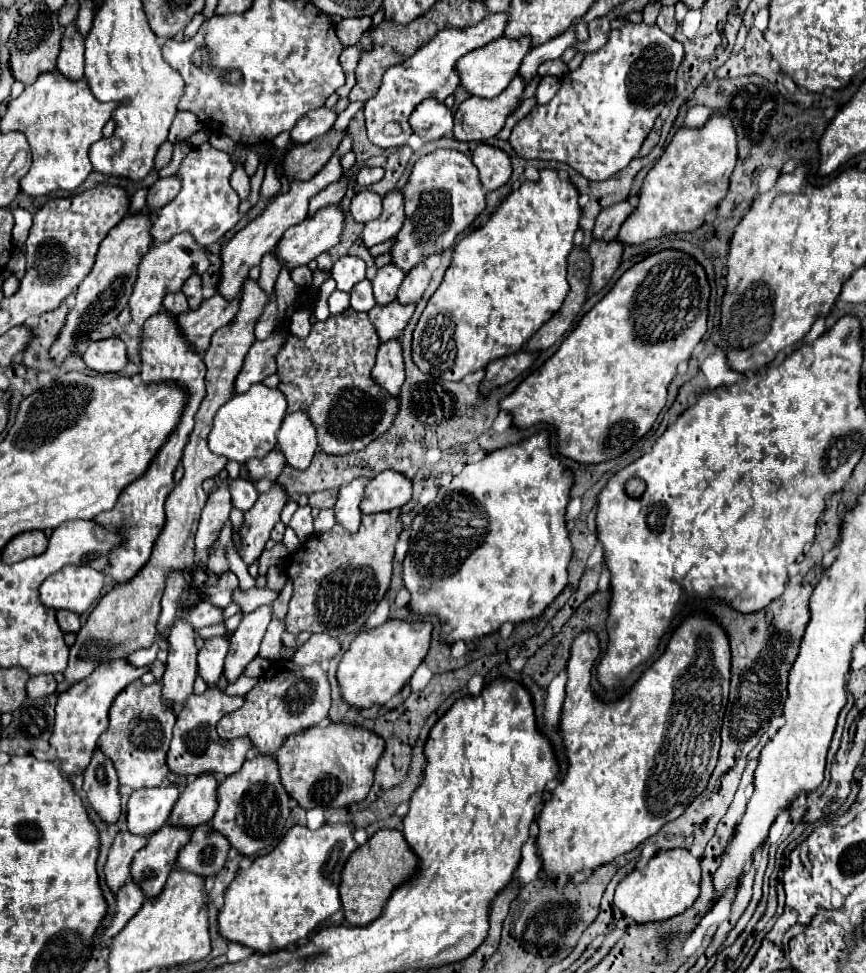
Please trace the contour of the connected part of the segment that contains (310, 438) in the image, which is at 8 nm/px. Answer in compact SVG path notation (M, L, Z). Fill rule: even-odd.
M295 411L283 419L277 433L277 447L285 455L287 465L295 469L307 469L317 451L317 433L307 413Z

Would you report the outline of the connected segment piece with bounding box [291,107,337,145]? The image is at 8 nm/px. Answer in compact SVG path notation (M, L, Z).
M327 107L315 109L313 113L307 113L307 117L301 119L295 125L295 129L291 129L291 141L305 145L307 141L327 133L335 125L335 119L337 119L337 115L333 109L327 109Z

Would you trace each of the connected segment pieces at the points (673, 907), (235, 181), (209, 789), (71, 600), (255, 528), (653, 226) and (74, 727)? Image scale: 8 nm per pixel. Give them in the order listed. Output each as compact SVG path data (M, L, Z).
M687 849L659 851L641 871L631 871L615 889L615 907L635 923L671 919L689 909L699 897L701 867Z
M235 167L235 171L233 171L233 175L231 175L231 187L237 191L237 195L241 197L241 199L245 199L247 195L249 195L249 175L245 173L245 169L239 169L239 167Z
M205 773L191 781L179 795L169 823L173 827L195 829L197 825L209 823L217 811L217 785L213 773Z
M69 565L49 575L39 587L39 599L45 607L85 613L101 595L103 573L91 567Z
M273 485L267 493L259 495L259 499L249 511L245 511L243 527L237 529L241 545L235 549L247 567L263 553L265 543L269 541L269 533L279 521L279 513L285 503L285 491L279 485Z
M727 115L711 117L703 129L689 129L689 127L677 129L665 153L661 155L661 159L647 173L641 193L639 193L639 205L621 225L617 239L623 245L643 245L645 241L661 239L663 235L669 235L669 233L689 233L689 231L699 229L705 221L705 215L711 209L715 209L725 197L735 161L737 161L737 135Z
M125 659L111 661L99 665L87 679L71 685L65 693L59 695L57 707L55 707L55 725L53 735L49 739L49 745L55 749L57 759L61 763L61 771L65 775L75 775L77 771L85 771L85 767L91 761L91 755L97 747L99 735L109 725L109 707L113 703L113 697L123 691L131 681L137 681L145 669L129 665Z

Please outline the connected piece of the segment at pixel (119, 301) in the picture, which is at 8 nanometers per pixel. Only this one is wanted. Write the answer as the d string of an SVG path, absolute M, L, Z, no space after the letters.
M147 211L137 217L129 215L119 225L115 225L109 231L109 235L101 241L101 247L97 251L97 261L91 273L85 277L85 281L77 287L75 305L67 313L65 325L49 349L49 357L57 367L63 365L67 355L79 353L79 349L83 349L83 345L89 343L91 331L111 323L127 307L127 301L133 293L133 285L137 281L137 267L141 263L141 257L149 251L147 247L151 245L151 235L149 235L151 225L153 219L147 215Z

